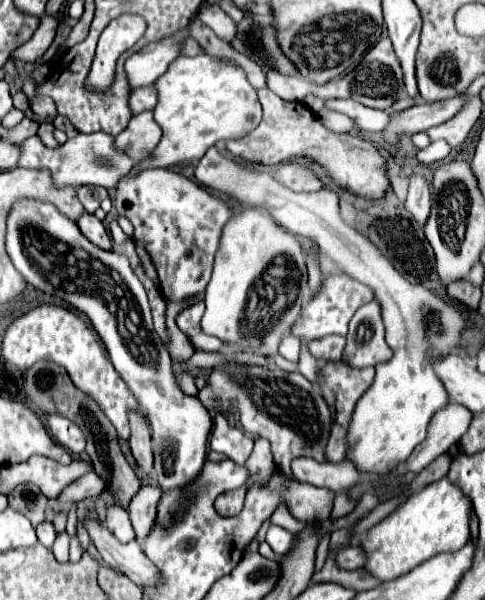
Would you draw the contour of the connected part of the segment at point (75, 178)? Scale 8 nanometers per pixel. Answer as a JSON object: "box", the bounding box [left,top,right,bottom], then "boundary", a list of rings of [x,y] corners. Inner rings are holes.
{"box":[20,133,134,189],"boundary":[[[78,133],[74,139],[68,139],[64,145],[56,149],[48,149],[38,135],[28,137],[26,141],[20,143],[20,167],[24,169],[46,169],[52,177],[54,187],[82,187],[82,185],[102,185],[106,189],[112,189],[116,185],[116,179],[124,173],[130,171],[134,161],[128,159],[128,155],[120,153],[114,149],[112,135],[108,133]],[[94,161],[106,161],[106,165],[98,165]]]}

